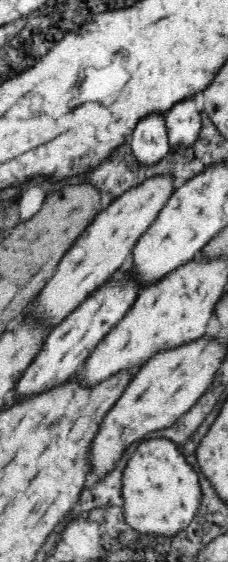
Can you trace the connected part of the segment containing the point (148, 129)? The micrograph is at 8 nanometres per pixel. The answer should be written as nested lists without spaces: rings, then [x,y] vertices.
[[[161,113],[145,116],[136,124],[127,138],[127,143],[141,165],[151,166],[160,161],[171,151],[165,116]]]

